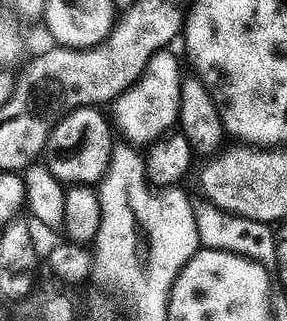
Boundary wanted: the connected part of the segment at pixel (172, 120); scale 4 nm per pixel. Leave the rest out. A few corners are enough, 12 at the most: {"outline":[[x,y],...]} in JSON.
{"outline":[[162,49],[119,96],[111,119],[143,149],[181,117],[180,61]]}

